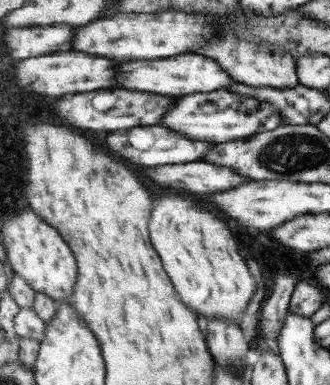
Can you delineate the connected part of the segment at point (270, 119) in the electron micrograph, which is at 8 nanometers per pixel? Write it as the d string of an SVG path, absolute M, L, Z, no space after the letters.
M228 90L176 98L172 110L160 120L160 126L168 126L176 132L182 132L186 138L204 140L204 142L232 142L232 138L239 141L266 131L276 130L280 125L284 124L277 106L257 98L236 96L235 92L232 94L232 91L228 92Z

